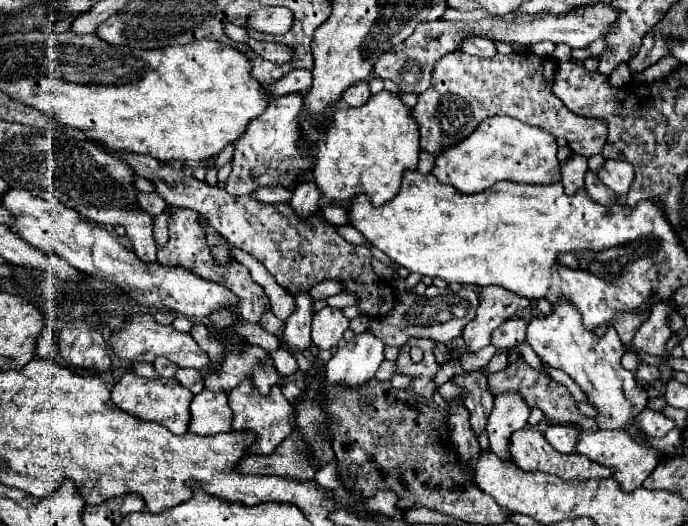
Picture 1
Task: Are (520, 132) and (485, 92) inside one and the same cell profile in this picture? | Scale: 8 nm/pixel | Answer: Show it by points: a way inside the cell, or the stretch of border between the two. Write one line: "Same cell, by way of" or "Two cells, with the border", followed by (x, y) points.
Two cells, with the border (458, 144), (466, 140), (482, 121), (497, 114), (507, 115), (514, 119), (519, 119), (522, 123), (545, 129), (557, 139)

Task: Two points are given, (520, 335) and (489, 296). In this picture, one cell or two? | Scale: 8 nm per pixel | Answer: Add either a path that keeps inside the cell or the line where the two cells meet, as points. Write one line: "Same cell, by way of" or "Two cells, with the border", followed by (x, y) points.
Two cells, with the border (491, 344), (492, 331), (494, 331), (496, 327), (502, 325), (502, 323), (505, 323), (508, 319), (518, 316)

